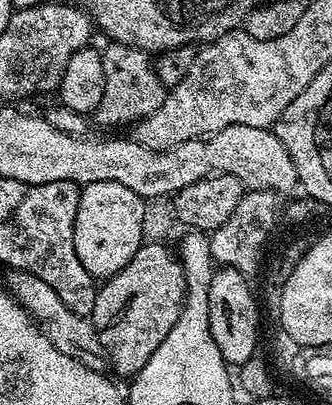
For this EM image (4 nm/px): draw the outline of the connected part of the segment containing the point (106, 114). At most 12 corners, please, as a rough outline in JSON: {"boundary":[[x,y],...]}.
{"boundary":[[109,42],[95,119],[117,130],[163,106],[150,53]]}

